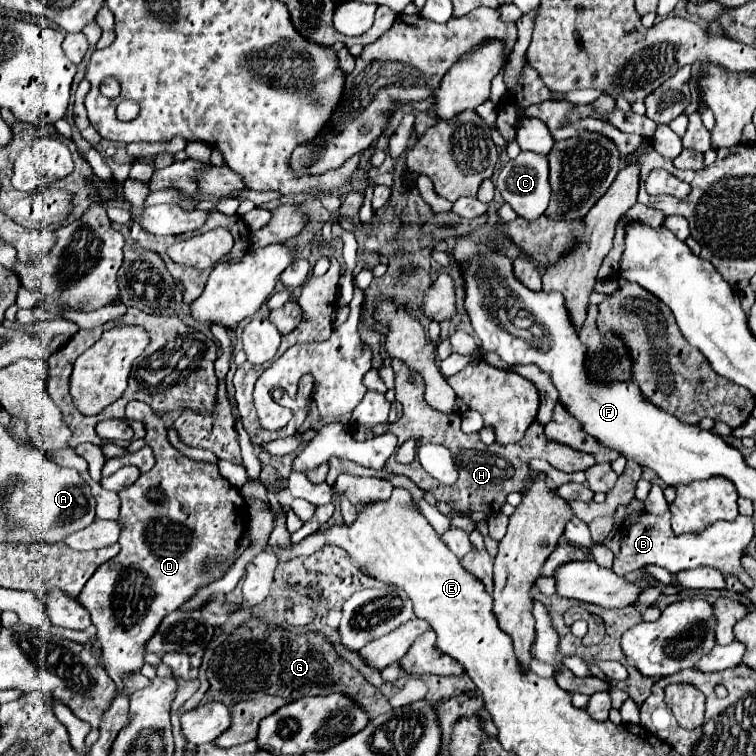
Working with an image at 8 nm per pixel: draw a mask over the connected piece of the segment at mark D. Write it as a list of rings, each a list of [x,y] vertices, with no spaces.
[[[130,401],[125,415],[144,423],[144,441],[152,447],[156,465],[150,473],[140,475],[132,487],[120,491],[120,555],[96,569],[76,597],[88,609],[94,627],[104,627],[104,635],[96,637],[102,647],[102,665],[116,683],[118,695],[124,691],[122,679],[144,665],[146,641],[156,633],[162,619],[180,609],[200,585],[224,575],[226,567],[202,571],[202,561],[234,553],[246,523],[240,491],[218,473],[216,463],[194,461],[174,449],[168,443],[164,419],[152,413],[148,405]]]

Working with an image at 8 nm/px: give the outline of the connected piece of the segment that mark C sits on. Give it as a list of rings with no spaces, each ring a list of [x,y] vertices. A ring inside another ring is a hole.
[[[520,151],[516,159],[510,159],[504,169],[498,175],[496,189],[500,191],[502,199],[524,219],[532,221],[538,219],[550,201],[550,189],[548,189],[548,157],[538,155],[532,151]]]

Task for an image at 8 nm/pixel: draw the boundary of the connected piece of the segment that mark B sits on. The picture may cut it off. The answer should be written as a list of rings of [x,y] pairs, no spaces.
[[[670,511],[664,515],[650,515],[642,513],[636,523],[628,527],[620,527],[620,551],[614,555],[612,571],[616,575],[626,575],[646,565],[658,565],[668,569],[672,575],[684,569],[694,569],[700,565],[708,565],[718,569],[724,577],[734,575],[740,577],[740,557],[742,551],[754,537],[754,523],[752,517],[738,515],[734,521],[716,521],[706,527],[698,535],[674,535],[670,529]]]

